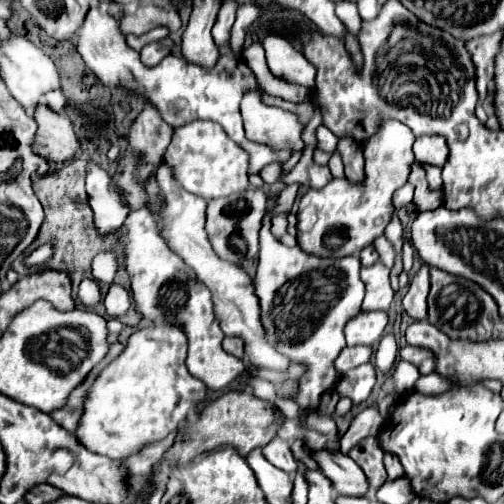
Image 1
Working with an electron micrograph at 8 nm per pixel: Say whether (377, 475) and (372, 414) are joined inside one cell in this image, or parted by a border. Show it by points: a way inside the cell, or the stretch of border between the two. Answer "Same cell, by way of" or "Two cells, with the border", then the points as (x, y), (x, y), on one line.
Two cells, with the border (347, 454), (359, 441), (370, 436), (378, 437)

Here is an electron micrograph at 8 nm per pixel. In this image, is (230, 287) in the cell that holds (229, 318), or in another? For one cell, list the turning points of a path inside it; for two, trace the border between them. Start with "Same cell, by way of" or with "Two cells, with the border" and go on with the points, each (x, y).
Same cell, by way of (232, 307)

